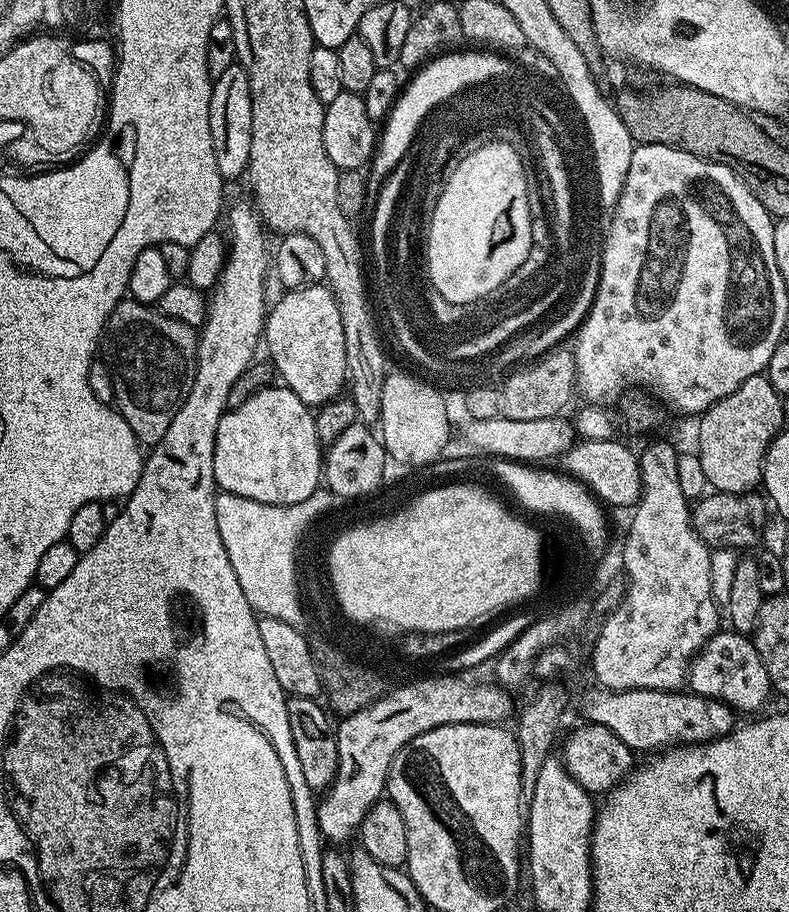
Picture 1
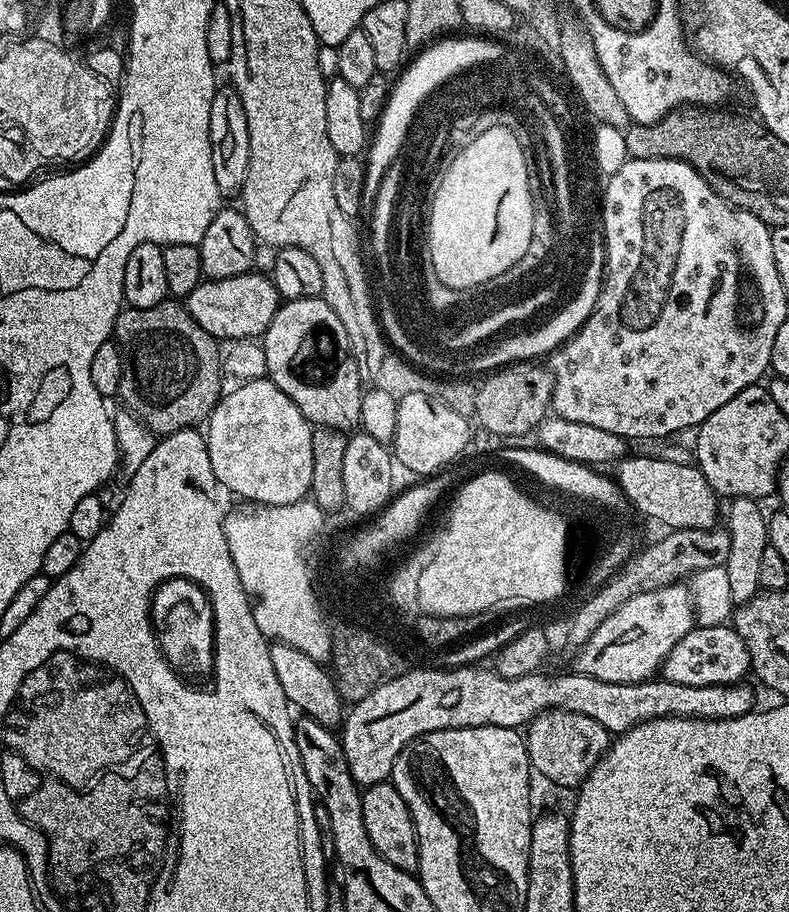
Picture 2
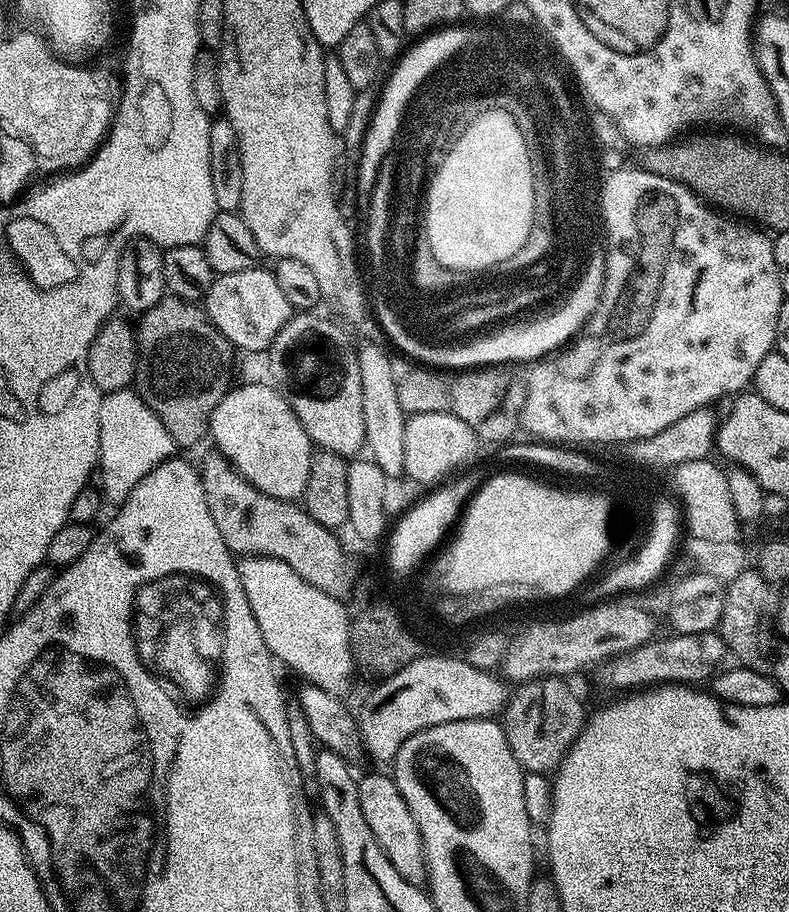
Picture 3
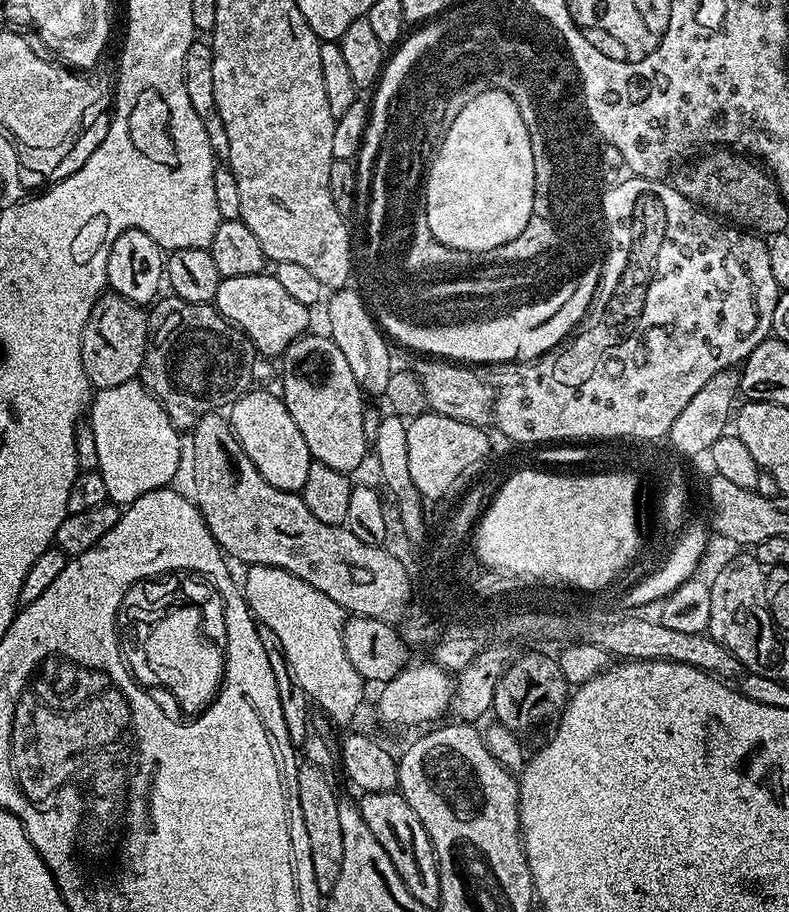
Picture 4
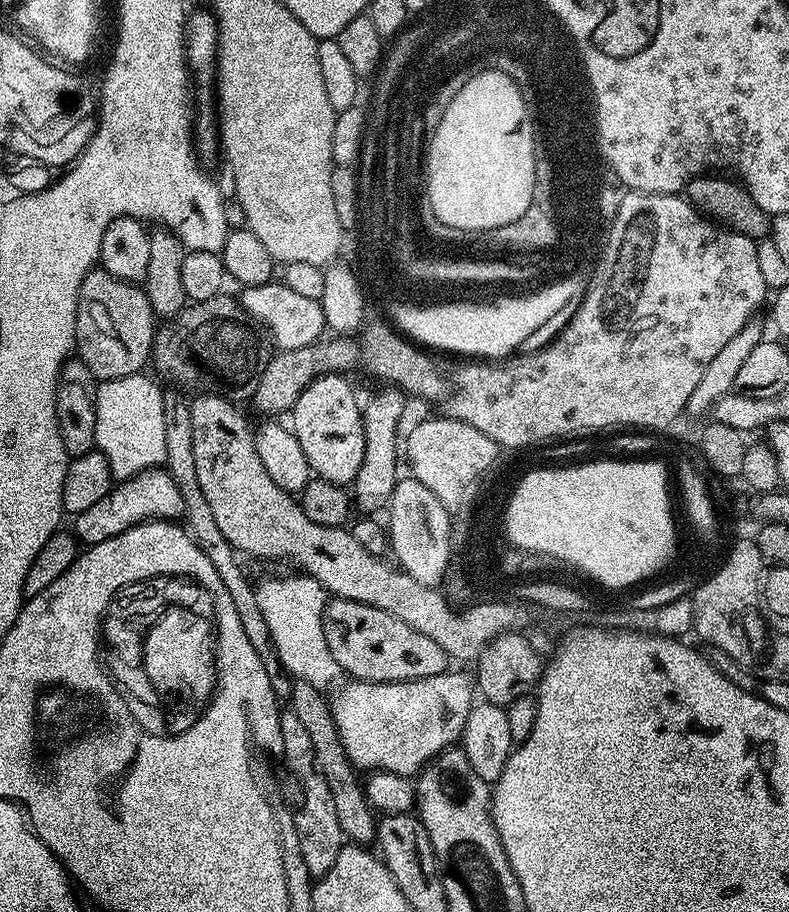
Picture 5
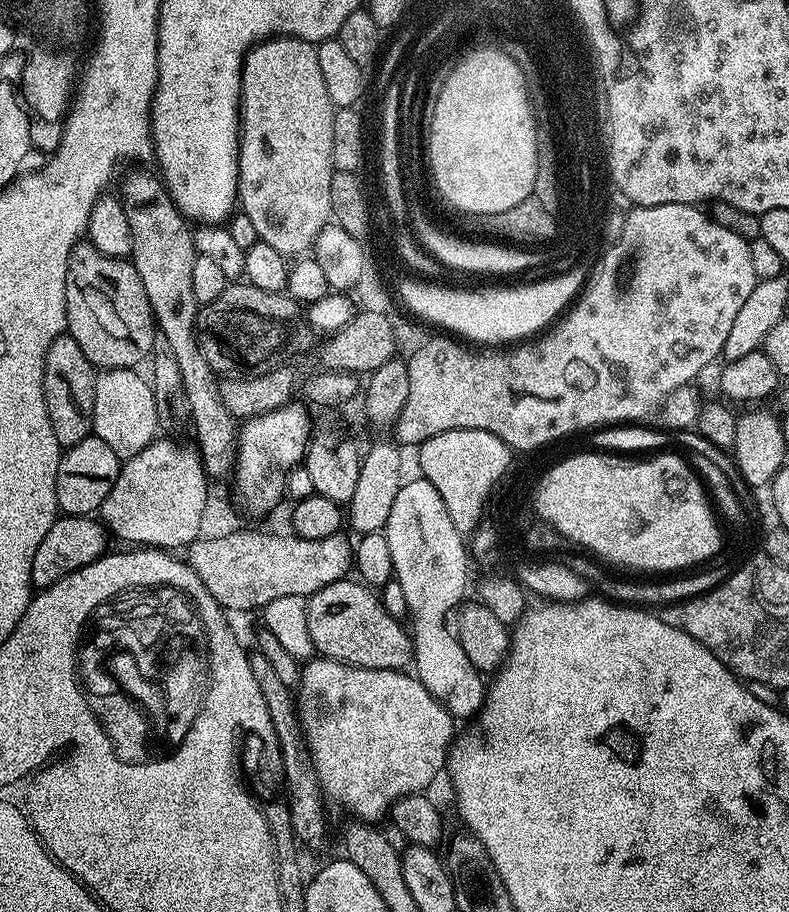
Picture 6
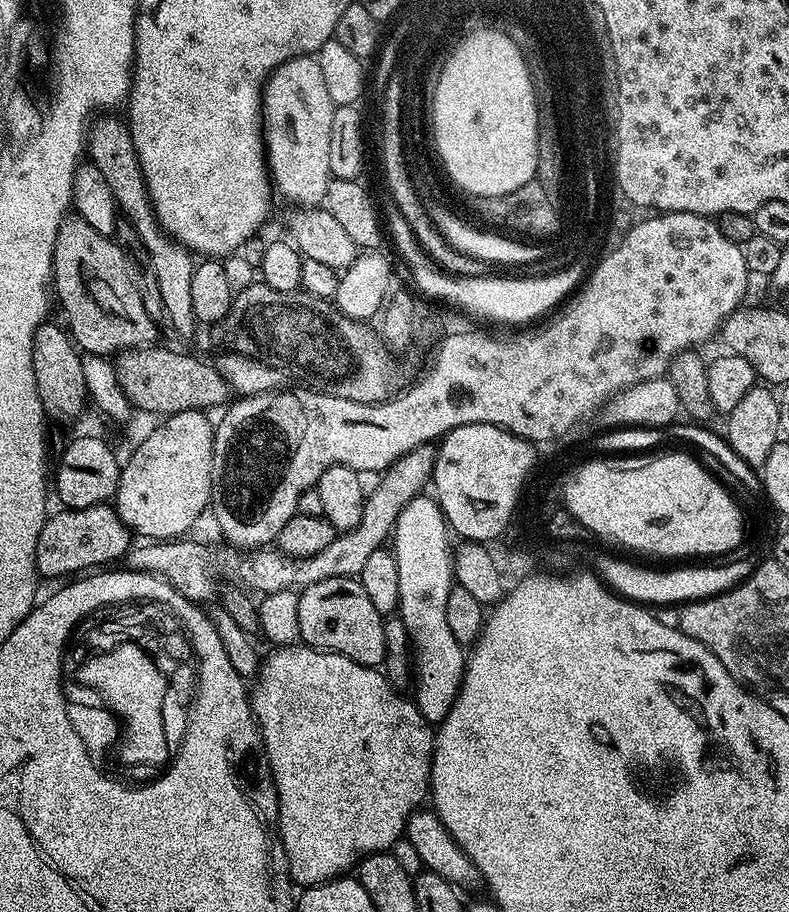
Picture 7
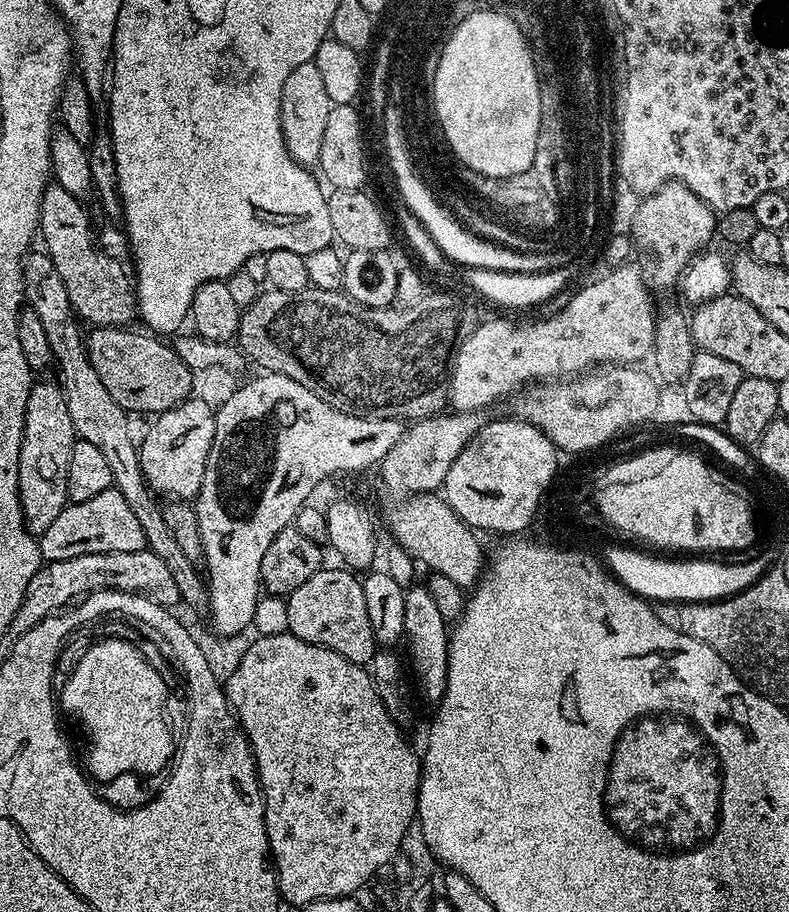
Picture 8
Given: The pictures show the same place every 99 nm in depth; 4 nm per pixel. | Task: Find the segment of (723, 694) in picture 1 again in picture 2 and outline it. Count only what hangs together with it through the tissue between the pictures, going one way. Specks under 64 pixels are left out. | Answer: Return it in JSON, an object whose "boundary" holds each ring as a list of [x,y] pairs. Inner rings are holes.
{"boundary":[[[728,624],[705,628],[694,626],[686,638],[666,654],[662,676],[670,682],[682,682],[682,686],[722,686],[741,683],[747,677],[744,675],[749,675],[751,667],[746,642],[742,642],[735,627]]]}

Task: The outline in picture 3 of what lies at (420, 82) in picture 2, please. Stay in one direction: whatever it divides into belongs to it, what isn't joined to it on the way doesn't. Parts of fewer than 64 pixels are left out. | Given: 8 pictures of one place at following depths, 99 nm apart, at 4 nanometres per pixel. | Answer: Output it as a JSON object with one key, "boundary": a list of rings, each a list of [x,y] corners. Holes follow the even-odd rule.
{"boundary":[[[449,26],[433,30],[423,38],[417,39],[413,44],[416,45],[413,48],[411,45],[404,52],[408,57],[408,64],[404,64],[404,72],[400,72],[400,76],[396,76],[396,80],[400,80],[400,84],[396,84],[396,92],[388,92],[388,100],[382,100],[384,108],[376,105],[376,112],[372,116],[372,125],[368,127],[368,133],[364,139],[364,148],[358,153],[356,216],[360,218],[367,217],[380,167],[388,152],[391,152],[395,145],[397,132],[400,129],[396,124],[396,112],[400,112],[400,100],[404,100],[404,96],[408,96],[408,88],[412,88],[412,84],[416,84],[416,80],[420,80],[420,76],[424,76],[424,72],[428,72],[428,68],[432,68],[432,64],[440,64],[440,60],[444,60],[444,56],[448,56],[448,52],[456,52],[456,48],[460,48],[460,44],[464,44],[464,32],[461,32],[458,26]]]}

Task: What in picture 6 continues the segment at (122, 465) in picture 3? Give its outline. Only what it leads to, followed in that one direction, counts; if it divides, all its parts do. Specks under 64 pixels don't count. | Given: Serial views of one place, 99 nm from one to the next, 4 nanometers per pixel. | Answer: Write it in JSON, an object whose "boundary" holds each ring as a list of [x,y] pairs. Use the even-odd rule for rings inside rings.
{"boundary":[[[128,368],[103,369],[95,377],[93,435],[102,438],[122,460],[128,459],[152,443],[159,429],[151,383]]]}

